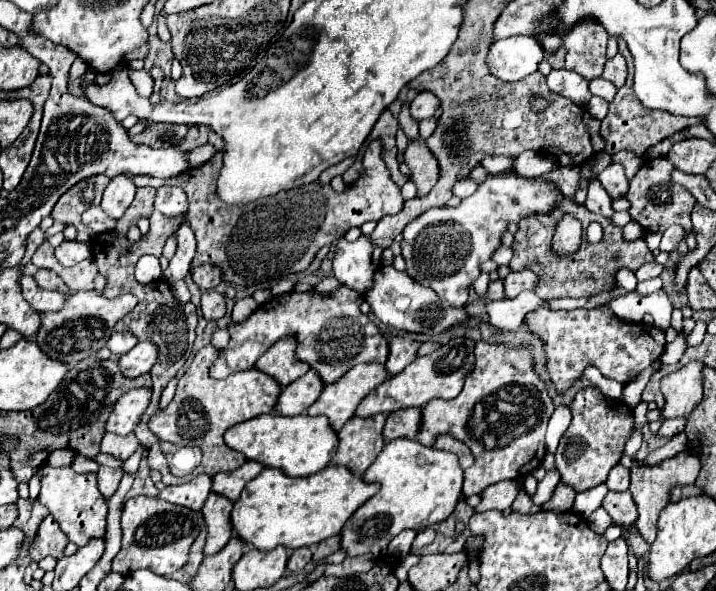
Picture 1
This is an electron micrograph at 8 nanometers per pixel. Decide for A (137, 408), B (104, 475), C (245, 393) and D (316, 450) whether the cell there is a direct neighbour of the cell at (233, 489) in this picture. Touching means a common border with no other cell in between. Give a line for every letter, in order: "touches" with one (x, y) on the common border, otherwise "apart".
A: apart
B: apart
C: touches (228, 471)
D: touches (256, 461)

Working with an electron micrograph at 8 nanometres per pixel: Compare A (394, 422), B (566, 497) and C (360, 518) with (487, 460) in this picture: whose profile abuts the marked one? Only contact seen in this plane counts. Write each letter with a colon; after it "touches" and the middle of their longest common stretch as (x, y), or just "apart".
A: touches (420, 423)
B: apart
C: touches (423, 443)

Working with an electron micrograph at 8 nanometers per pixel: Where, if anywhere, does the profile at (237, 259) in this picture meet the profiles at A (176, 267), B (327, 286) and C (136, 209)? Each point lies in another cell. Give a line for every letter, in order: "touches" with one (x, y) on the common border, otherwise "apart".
A: touches (195, 241)
B: apart
C: touches (146, 186)

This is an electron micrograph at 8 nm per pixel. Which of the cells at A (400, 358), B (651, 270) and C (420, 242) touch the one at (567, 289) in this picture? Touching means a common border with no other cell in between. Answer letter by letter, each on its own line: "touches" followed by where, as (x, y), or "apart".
A: apart
B: touches (643, 265)
C: touches (541, 213)

